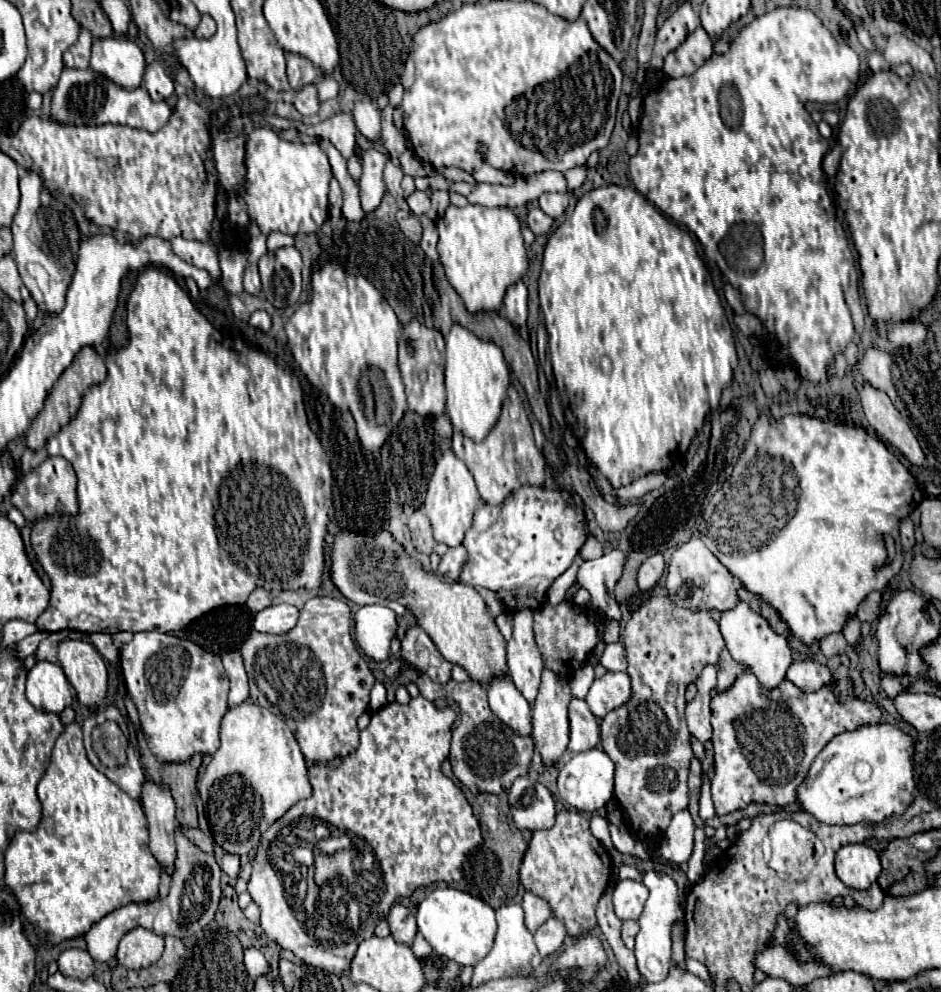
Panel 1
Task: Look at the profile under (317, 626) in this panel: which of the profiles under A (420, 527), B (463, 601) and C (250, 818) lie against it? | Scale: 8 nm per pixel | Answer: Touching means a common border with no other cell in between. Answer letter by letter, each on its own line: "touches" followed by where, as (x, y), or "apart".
A: apart
B: touches (347, 600)
C: touches (286, 725)

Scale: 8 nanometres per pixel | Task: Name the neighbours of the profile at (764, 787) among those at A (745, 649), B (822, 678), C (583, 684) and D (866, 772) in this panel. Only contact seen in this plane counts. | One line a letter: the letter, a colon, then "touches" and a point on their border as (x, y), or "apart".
A: touches (759, 681)
B: touches (805, 690)
C: apart
D: touches (823, 748)

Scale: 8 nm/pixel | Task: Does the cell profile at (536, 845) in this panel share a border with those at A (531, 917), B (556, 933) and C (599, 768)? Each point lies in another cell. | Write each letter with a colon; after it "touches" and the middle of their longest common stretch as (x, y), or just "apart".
A: touches (542, 898)
B: touches (564, 924)
C: touches (576, 809)

